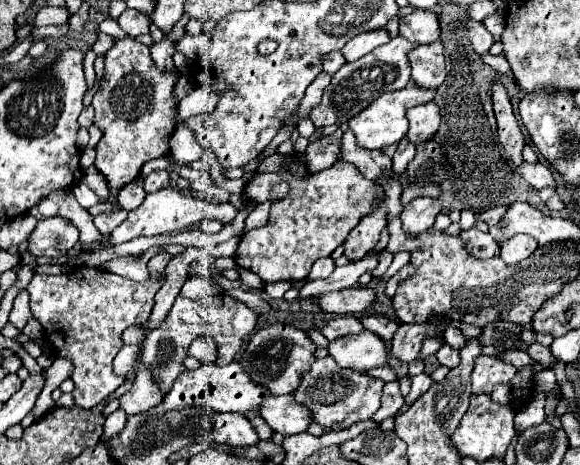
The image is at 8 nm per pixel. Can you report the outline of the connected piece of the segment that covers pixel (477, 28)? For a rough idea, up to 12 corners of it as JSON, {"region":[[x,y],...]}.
{"region":[[467,20],[471,44],[477,54],[487,54],[493,36],[481,22]]}

